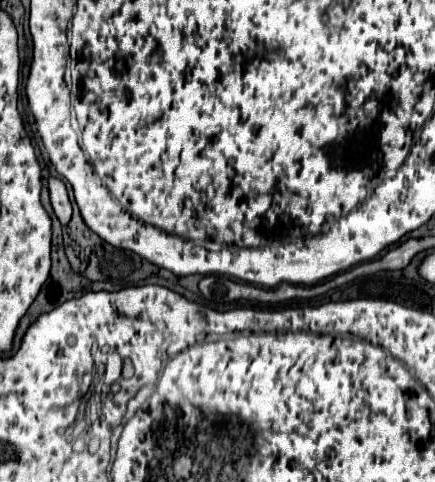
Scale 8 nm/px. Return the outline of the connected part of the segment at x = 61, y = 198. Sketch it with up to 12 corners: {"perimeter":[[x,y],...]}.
{"perimeter":[[50,178],[54,212],[66,226],[72,218],[68,190],[60,178]]}

